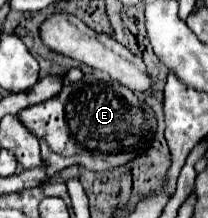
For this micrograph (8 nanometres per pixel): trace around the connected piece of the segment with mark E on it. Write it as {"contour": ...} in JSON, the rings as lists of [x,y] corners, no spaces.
{"contour":[[[89,82],[69,84],[67,88],[61,90],[61,94],[53,96],[51,100],[45,100],[43,104],[25,108],[17,116],[19,116],[19,122],[23,122],[23,126],[27,126],[39,138],[41,154],[45,162],[49,162],[49,168],[53,166],[53,174],[49,176],[55,176],[61,168],[67,168],[73,164],[81,164],[97,172],[127,164],[131,158],[135,158],[149,146],[149,140],[157,128],[155,114],[145,106],[145,102],[135,92],[131,92],[121,84],[111,86],[107,82],[97,82],[97,92],[95,92],[95,84],[89,84]]]}

